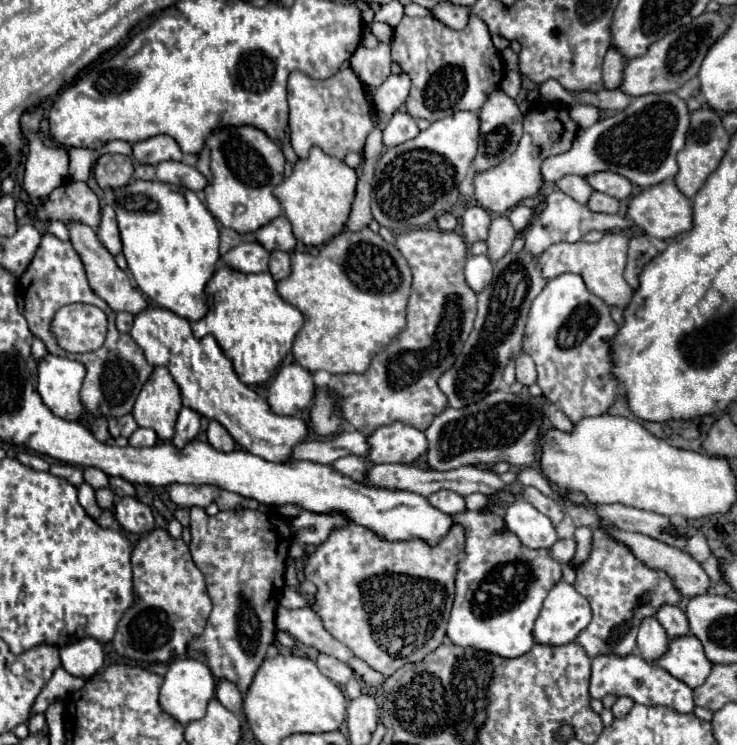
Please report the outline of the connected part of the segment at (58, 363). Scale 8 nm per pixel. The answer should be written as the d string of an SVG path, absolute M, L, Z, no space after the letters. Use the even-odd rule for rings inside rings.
M47 354L39 360L37 392L55 416L77 422L83 414L83 404L79 398L83 378L85 368L81 362Z

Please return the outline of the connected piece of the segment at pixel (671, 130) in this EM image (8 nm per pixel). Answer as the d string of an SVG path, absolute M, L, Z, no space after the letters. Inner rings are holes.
M663 92L655 96L637 96L619 114L595 122L587 130L579 130L569 152L549 156L541 164L543 180L555 182L565 174L587 176L593 172L609 170L625 176L641 188L655 186L667 178L673 178L679 170L675 164L677 152L685 144L689 128L687 104L675 92Z

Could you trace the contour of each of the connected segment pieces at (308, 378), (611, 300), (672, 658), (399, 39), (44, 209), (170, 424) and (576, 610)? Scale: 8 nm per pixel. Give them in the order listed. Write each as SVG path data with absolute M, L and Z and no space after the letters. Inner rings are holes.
M297 362L281 366L275 380L271 382L267 402L275 414L295 416L309 408L315 398L313 374Z
M609 232L595 244L559 242L559 244L553 244L551 248L547 248L539 256L539 266L543 270L545 280L557 278L565 272L579 274L591 294L599 296L607 306L617 306L617 308L625 310L627 304L631 302L631 296L633 296L633 288L623 278L625 262L627 262L627 244L629 244L629 238L623 232Z
M691 634L679 636L679 640L671 638L667 652L657 660L657 664L677 680L685 682L689 688L701 686L713 666L707 660L699 640L695 640L695 636ZM673 642L677 644L673 646Z
M469 14L469 22L463 30L451 30L431 16L403 16L399 26L393 30L391 58L411 76L411 92L405 102L407 112L413 118L425 118L429 122L445 118L449 112L457 110L477 112L505 74L487 24L483 24L475 14Z
M67 180L53 194L41 202L35 216L41 220L79 220L91 228L99 226L99 200L85 182Z
M163 366L153 368L153 374L141 388L133 406L135 422L139 426L153 428L161 440L171 440L179 410L181 394L173 376Z
M559 582L547 594L543 610L535 622L533 638L539 644L561 646L577 640L579 632L591 622L591 606L571 584Z

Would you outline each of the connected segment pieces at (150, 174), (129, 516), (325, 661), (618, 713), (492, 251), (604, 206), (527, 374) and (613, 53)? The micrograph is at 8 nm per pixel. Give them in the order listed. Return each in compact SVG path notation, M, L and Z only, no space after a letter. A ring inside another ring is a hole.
M135 164L133 178L135 180L153 180L155 178L155 166L151 166L151 164Z
M133 496L119 498L113 508L115 520L121 524L123 530L131 534L145 534L155 528L155 520L151 514L151 508L143 502L139 502Z
M319 654L319 656L317 656L317 666L319 666L319 670L321 670L329 680L333 680L333 682L339 684L339 686L345 686L347 680L353 676L353 670L351 670L347 664L335 660L333 656Z
M621 696L621 698L617 698L617 702L613 704L613 708L611 708L611 712L613 712L613 716L615 718L623 718L631 708L633 708L633 700L631 698L627 698L627 696Z
M507 218L493 220L491 228L489 228L489 238L487 238L487 246L489 246L489 254L487 256L493 262L499 260L499 258L503 258L509 252L511 244L515 240L515 234L517 232L515 232L511 220L507 220Z
M593 192L587 200L587 208L591 212L607 212L607 214L617 214L619 210L619 200L603 194L603 192Z
M521 354L515 358L515 370L517 370L517 380L523 386L531 386L537 380L537 370L535 370L535 362L531 360L531 356Z
M609 48L607 56L605 56L605 62L603 62L603 84L607 90L615 90L619 88L621 80L623 80L623 58L617 50Z

